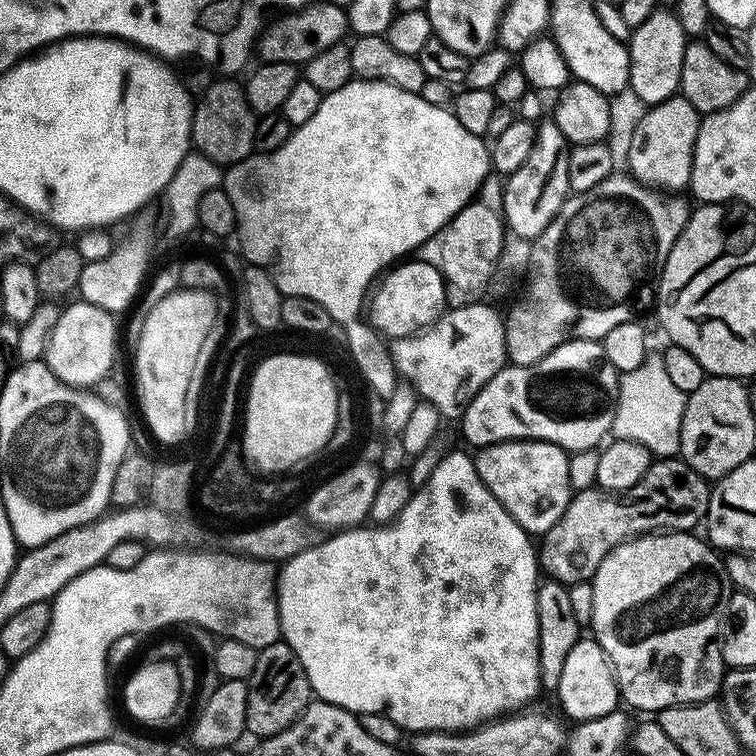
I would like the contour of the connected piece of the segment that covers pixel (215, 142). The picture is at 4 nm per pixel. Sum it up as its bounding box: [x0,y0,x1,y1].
[192,78,257,166]

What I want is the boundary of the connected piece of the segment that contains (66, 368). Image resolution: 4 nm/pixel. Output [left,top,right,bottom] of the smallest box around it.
[46,302,116,389]

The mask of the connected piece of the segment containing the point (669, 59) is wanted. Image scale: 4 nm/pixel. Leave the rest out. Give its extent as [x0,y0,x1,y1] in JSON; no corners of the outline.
[626,6,689,106]

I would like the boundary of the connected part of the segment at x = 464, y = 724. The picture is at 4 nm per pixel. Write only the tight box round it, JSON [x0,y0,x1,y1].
[278,451,541,734]

